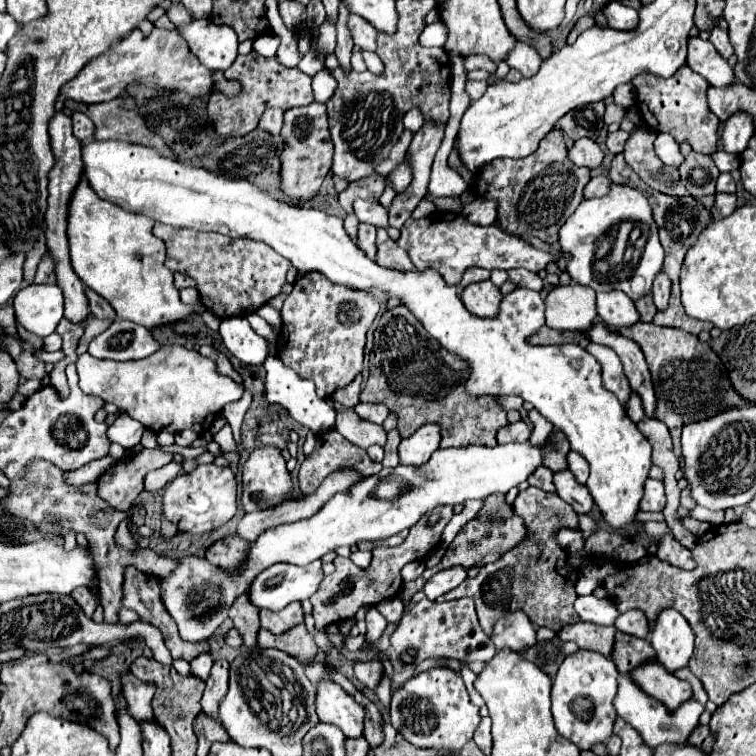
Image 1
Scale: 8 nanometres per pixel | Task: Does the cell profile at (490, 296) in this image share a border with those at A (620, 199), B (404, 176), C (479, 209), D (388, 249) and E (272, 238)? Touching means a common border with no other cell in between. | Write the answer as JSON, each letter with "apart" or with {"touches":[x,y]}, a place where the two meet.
{"A":"apart","B":"apart","C":"apart","D":"apart","E":{"touches":[475,314]}}

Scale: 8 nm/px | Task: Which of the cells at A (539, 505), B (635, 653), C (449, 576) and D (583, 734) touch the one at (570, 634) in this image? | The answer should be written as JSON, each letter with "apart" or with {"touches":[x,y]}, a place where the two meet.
{"A":{"touches":[565,626]},"B":{"touches":[613,644]},"C":"apart","D":{"touches":[596,652]}}

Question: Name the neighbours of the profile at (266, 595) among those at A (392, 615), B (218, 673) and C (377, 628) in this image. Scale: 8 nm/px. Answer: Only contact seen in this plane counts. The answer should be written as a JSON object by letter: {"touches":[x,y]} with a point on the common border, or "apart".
{"A":"apart","B":"apart","C":"apart"}

